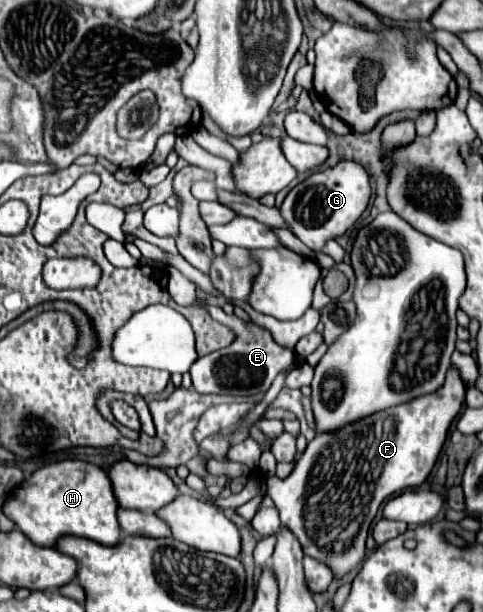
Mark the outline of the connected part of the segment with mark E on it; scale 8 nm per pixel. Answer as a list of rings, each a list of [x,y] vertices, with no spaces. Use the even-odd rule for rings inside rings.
[[[209,306],[207,310],[217,322],[225,324],[229,330],[235,332],[235,342],[223,350],[211,352],[195,360],[195,364],[191,366],[191,380],[193,388],[199,394],[233,394],[233,396],[265,394],[273,380],[279,374],[285,374],[295,364],[295,350],[277,344],[269,330],[255,324],[243,324],[239,318],[227,316],[217,306]]]

